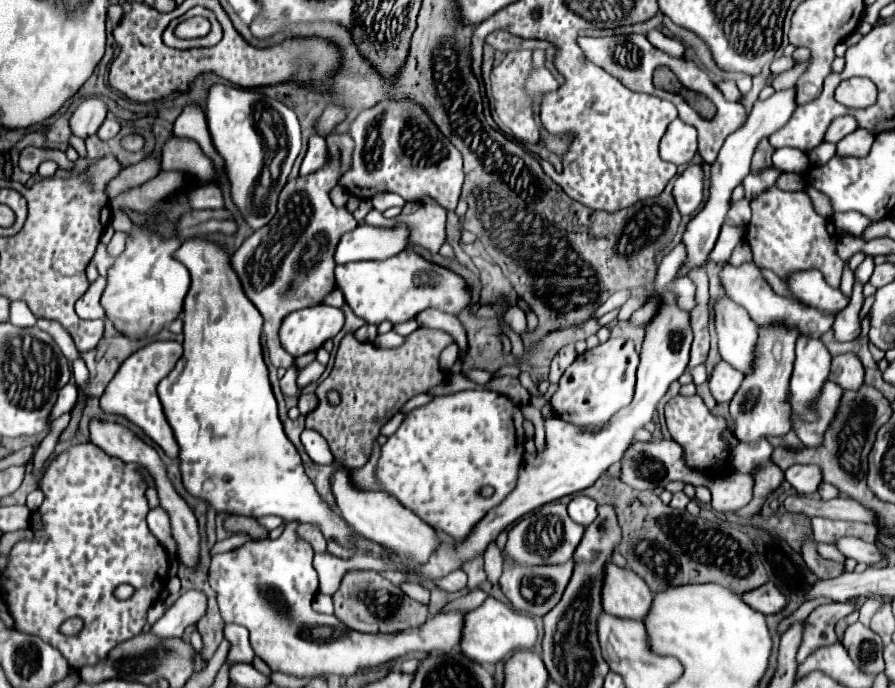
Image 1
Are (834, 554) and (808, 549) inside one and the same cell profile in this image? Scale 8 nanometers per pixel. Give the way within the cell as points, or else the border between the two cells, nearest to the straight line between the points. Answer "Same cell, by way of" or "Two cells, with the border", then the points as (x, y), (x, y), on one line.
Two cells, with the border (817, 544), (816, 549), (823, 558), (844, 563)

